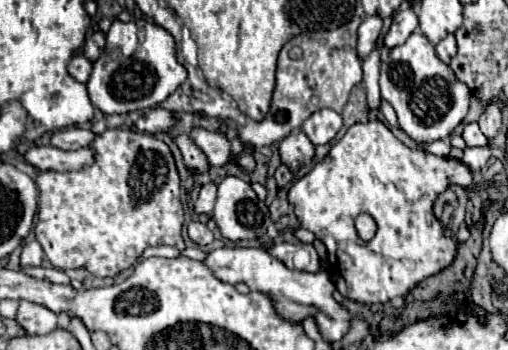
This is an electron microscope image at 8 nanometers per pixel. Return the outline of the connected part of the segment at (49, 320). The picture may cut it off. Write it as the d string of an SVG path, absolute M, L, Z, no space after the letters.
M20 300L16 322L26 330L26 334L48 334L56 328L56 314L40 304Z

